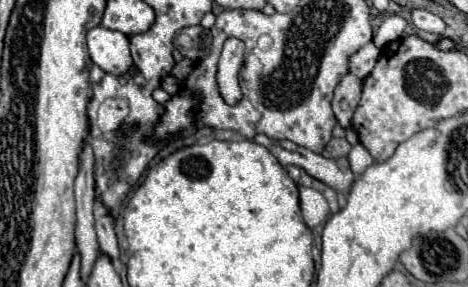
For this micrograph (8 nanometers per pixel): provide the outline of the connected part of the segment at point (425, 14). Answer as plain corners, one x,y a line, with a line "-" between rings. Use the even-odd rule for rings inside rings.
413,10
411,20
419,30
425,30
431,34
445,34
445,30
447,30
447,24
429,10

